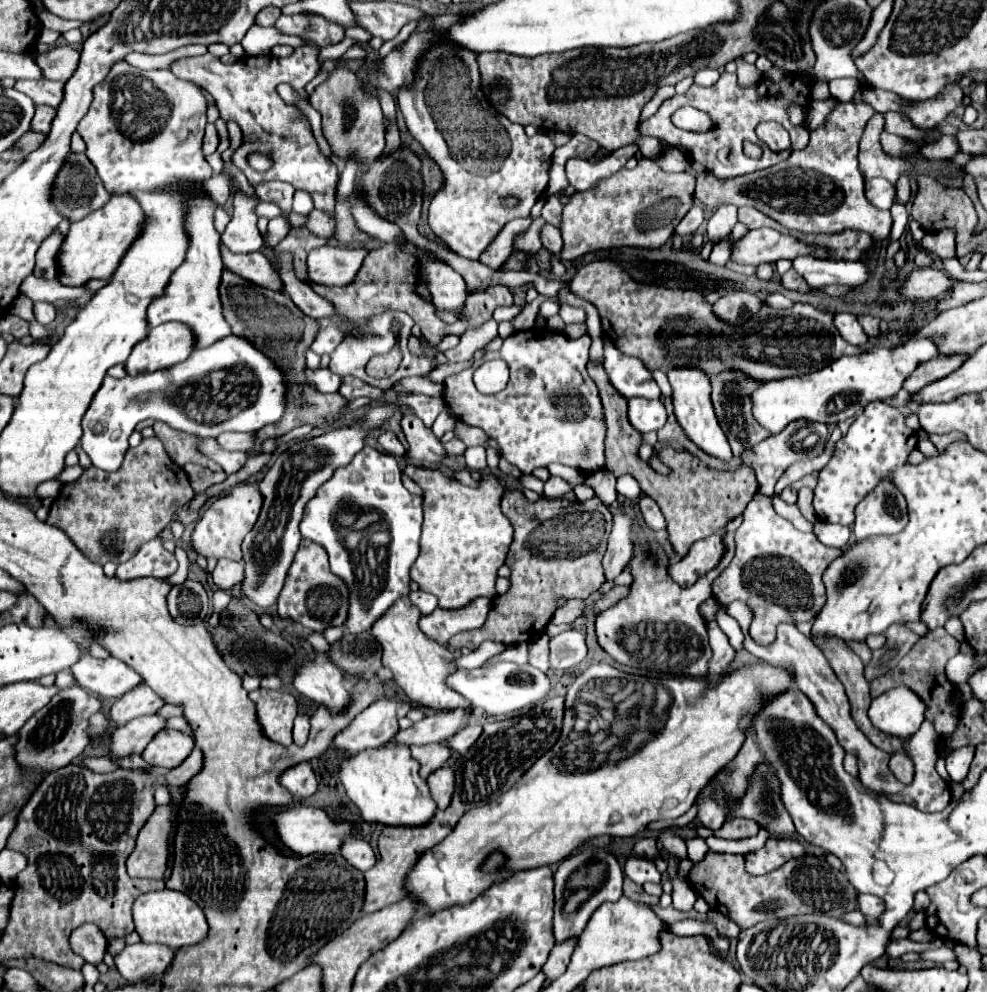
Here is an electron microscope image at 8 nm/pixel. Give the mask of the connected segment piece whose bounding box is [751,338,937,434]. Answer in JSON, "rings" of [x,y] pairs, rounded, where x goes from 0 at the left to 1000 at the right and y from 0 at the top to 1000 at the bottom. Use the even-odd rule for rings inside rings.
{"rings":[[[921,341],[913,351],[887,351],[870,359],[852,359],[844,367],[816,379],[773,383],[761,399],[763,421],[781,438],[789,438],[799,425],[812,421],[844,429],[852,423],[868,419],[880,405],[909,397],[915,383],[927,373],[927,369],[943,361],[949,361],[949,351],[943,343]]]}

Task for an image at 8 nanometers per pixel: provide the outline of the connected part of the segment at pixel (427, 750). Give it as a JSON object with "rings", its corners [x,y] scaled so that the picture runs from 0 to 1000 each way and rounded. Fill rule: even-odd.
{"rings":[[[451,748],[445,750],[431,750],[431,752],[418,752],[416,762],[427,770],[427,782],[433,784],[443,774],[451,772],[457,764],[457,756]]]}

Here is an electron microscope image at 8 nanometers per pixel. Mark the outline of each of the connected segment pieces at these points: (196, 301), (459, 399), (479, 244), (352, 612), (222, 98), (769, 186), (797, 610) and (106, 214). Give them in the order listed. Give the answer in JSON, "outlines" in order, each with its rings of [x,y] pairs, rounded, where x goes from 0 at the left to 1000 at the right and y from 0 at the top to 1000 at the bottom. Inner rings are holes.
{"outlines":[[[[204,198],[191,202],[189,224],[187,224],[191,236],[191,252],[187,264],[173,276],[165,300],[157,302],[149,313],[151,333],[165,325],[183,325],[191,329],[194,335],[198,337],[200,343],[198,351],[210,351],[212,347],[218,347],[220,343],[234,337],[234,331],[224,315],[224,300],[222,300],[222,286],[226,276],[226,264],[222,256],[224,238],[216,228],[216,214],[218,214],[218,206],[214,202],[206,202]]],[[[552,331],[528,333],[514,339],[504,355],[493,355],[477,371],[453,379],[449,403],[467,425],[489,431],[506,448],[508,460],[530,478],[538,478],[542,472],[556,470],[558,466],[583,470],[597,478],[605,476],[613,468],[613,427],[605,391],[593,373],[597,349],[599,341],[595,337],[579,343],[570,337],[554,337]],[[499,361],[516,367],[518,381],[512,393],[491,399],[481,391],[479,375]],[[574,395],[585,395],[589,403],[568,401]]],[[[455,44],[443,46],[429,60],[422,77],[418,91],[404,93],[402,107],[412,123],[414,135],[443,163],[451,179],[437,202],[435,228],[461,256],[485,262],[506,232],[520,220],[536,218],[540,206],[550,198],[562,145],[554,135],[536,139],[530,127],[512,121],[512,117],[502,117],[495,109],[469,105],[455,97],[455,91],[485,87],[485,69],[479,52],[461,50]],[[512,196],[524,198],[526,208],[520,212],[510,210],[506,200]]],[[[376,450],[362,456],[352,470],[341,472],[341,476],[337,476],[337,480],[321,494],[319,504],[309,510],[303,532],[305,540],[331,554],[335,577],[350,585],[354,593],[354,621],[350,625],[352,639],[376,635],[378,627],[382,627],[394,611],[406,601],[414,601],[414,575],[425,558],[427,526],[427,502],[408,492],[402,464]],[[376,530],[384,530],[386,538],[394,544],[384,544],[384,550],[364,548],[364,552],[354,554],[354,550],[366,546],[370,534],[378,534]]],[[[309,40],[309,44],[291,58],[279,58],[275,54],[273,56],[268,54],[268,56],[250,56],[236,65],[226,65],[216,54],[208,54],[208,56],[181,58],[171,67],[171,71],[185,81],[196,81],[198,85],[206,89],[210,87],[210,93],[216,95],[218,103],[222,103],[224,119],[228,123],[236,121],[244,129],[244,135],[246,135],[244,147],[236,151],[234,163],[238,167],[244,167],[254,188],[260,188],[271,181],[293,183],[297,190],[313,194],[321,212],[337,216],[339,192],[343,183],[341,167],[323,151],[323,145],[313,129],[311,119],[299,107],[289,105],[281,97],[280,92],[281,85],[293,83],[299,91],[307,95],[307,87],[315,83],[323,71],[321,54],[323,54],[323,48],[317,42]],[[254,151],[275,153],[279,163],[277,169],[266,175],[254,171],[250,167],[250,155]]],[[[846,103],[836,123],[822,133],[818,149],[803,151],[797,161],[781,169],[741,181],[726,181],[722,175],[712,173],[706,177],[704,200],[718,210],[726,210],[730,206],[763,208],[787,222],[791,228],[814,236],[874,232],[893,244],[901,238],[905,220],[901,212],[884,210],[884,206],[876,202],[876,179],[872,177],[868,163],[868,145],[884,115],[884,109],[878,105]]],[[[767,498],[753,516],[753,528],[745,540],[745,563],[739,573],[722,587],[722,601],[730,609],[751,605],[763,617],[761,641],[769,649],[785,645],[787,629],[820,627],[836,611],[836,573],[854,558],[850,552],[840,552],[826,538],[807,534],[799,524],[785,518],[779,500]]],[[[117,196],[104,210],[88,216],[84,222],[74,224],[58,256],[58,266],[60,266],[58,282],[64,288],[78,290],[86,288],[94,280],[104,280],[104,282],[112,280],[121,262],[143,234],[143,222],[145,216],[139,202],[131,196]]]]}

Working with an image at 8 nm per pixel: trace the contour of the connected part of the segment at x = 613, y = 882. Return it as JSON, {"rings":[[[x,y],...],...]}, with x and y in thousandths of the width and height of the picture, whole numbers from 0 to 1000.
{"rings":[[[595,853],[572,865],[562,877],[562,925],[560,925],[562,948],[570,950],[579,944],[587,944],[593,931],[597,929],[601,917],[605,917],[613,907],[625,909],[629,903],[631,903],[631,877],[619,859]]]}

